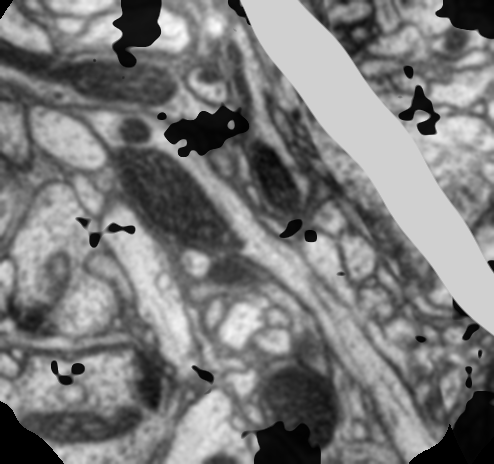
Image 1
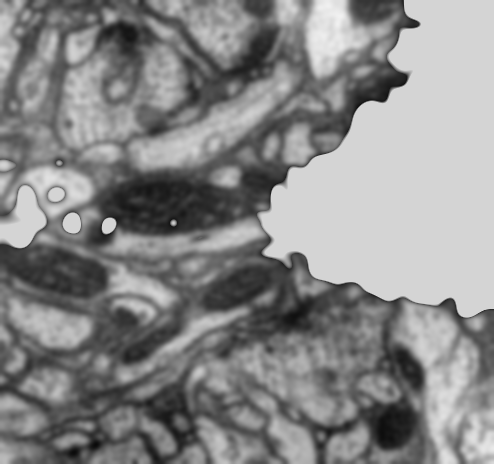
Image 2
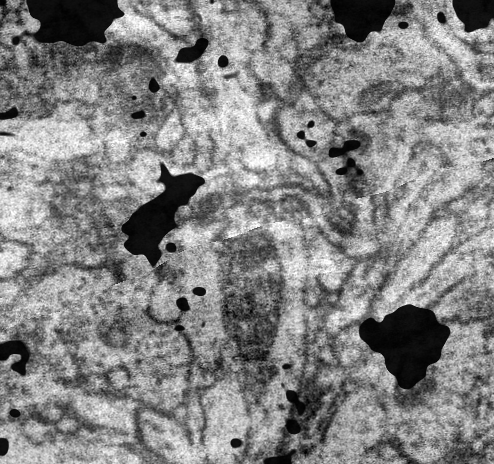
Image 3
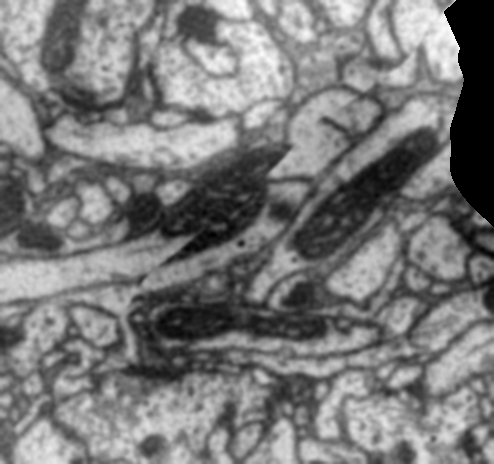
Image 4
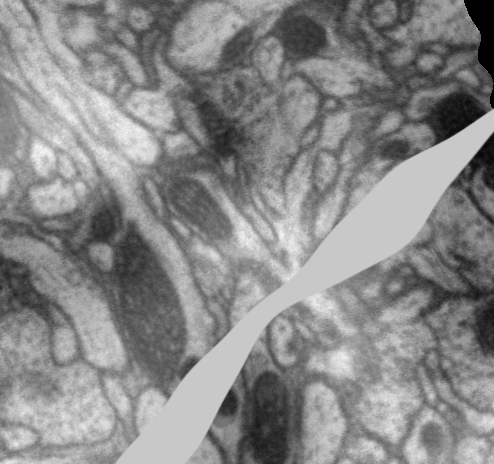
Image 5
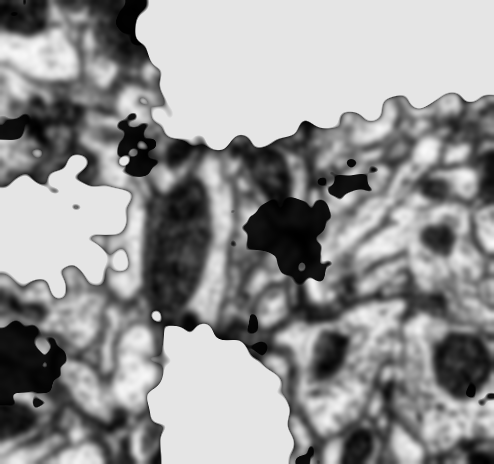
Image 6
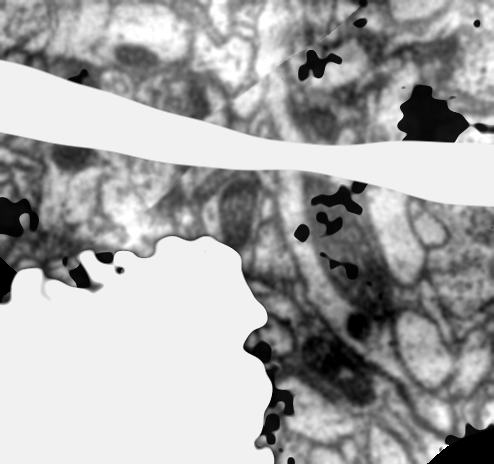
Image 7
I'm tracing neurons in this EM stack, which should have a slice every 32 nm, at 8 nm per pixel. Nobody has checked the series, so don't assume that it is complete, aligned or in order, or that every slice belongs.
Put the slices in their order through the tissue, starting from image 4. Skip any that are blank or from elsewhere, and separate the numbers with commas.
4, 2, 1, 5, 7, 6, 3

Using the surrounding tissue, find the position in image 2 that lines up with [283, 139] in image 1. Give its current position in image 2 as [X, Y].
[228, 325]

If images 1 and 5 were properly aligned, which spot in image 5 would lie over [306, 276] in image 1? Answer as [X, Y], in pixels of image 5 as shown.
[112, 153]

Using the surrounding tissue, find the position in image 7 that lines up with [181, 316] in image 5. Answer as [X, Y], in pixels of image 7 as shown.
[328, 273]

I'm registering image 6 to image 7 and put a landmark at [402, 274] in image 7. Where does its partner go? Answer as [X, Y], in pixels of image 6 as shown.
[129, 283]

